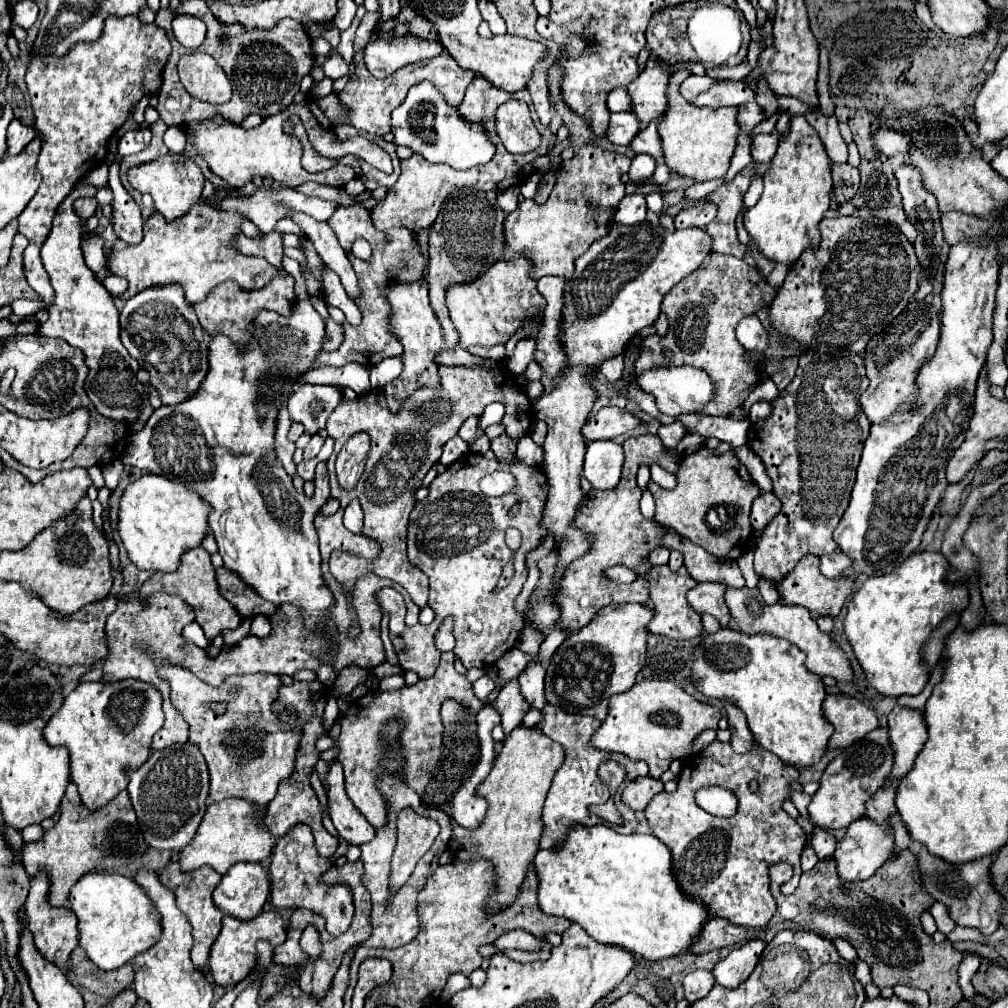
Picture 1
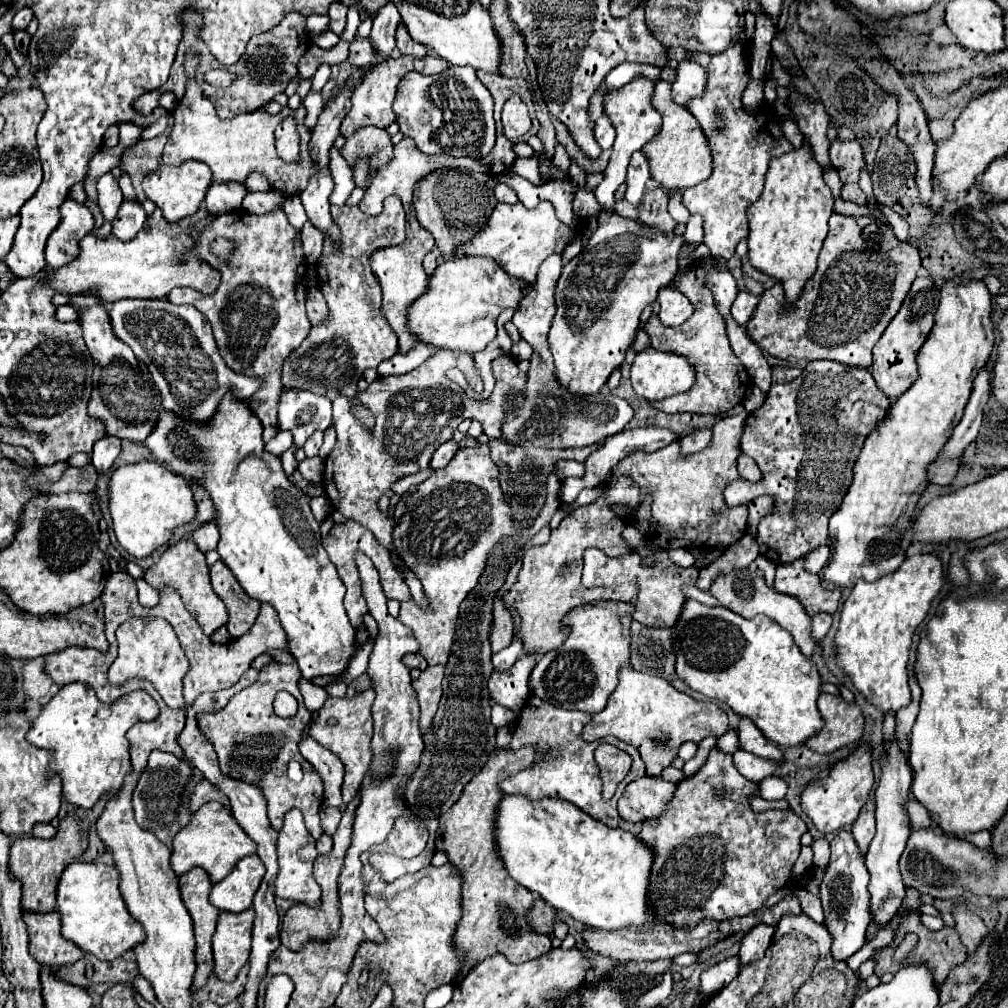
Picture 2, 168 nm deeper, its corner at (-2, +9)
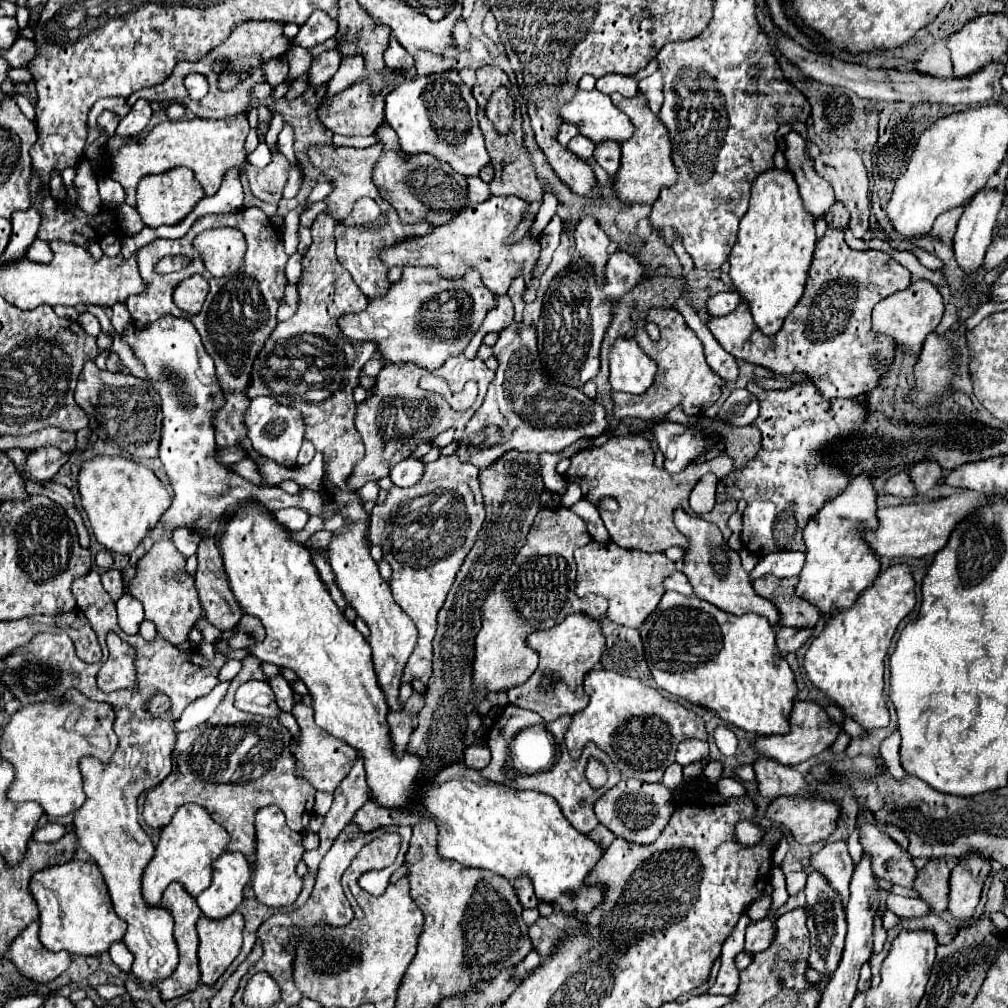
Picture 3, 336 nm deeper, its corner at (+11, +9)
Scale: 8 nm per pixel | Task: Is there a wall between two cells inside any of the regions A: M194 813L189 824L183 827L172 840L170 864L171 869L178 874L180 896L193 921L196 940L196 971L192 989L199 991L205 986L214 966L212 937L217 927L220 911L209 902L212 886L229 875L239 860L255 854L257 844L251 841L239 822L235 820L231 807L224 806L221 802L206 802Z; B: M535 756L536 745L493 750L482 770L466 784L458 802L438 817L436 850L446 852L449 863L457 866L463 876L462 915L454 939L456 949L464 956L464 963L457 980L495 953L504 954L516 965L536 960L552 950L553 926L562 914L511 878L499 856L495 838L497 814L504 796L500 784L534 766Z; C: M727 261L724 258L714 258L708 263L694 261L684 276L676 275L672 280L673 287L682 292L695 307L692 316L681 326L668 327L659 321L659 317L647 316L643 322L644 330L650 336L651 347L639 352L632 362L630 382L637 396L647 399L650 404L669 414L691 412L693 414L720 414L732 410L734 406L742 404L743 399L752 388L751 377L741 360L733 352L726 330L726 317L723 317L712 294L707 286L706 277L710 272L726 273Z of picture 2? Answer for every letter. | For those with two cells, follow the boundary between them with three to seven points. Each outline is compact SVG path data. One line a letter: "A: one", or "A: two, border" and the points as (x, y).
A: two, border (178, 875), (185, 873), (191, 867), (198, 866), (208, 873), (208, 878), (213, 883)
B: two, border (535, 896), (531, 905), (525, 911), (525, 922), (534, 933), (548, 934), (550, 936)
C: two, border (651, 347), (683, 355), (694, 367), (695, 380), (693, 385), (685, 392), (650, 402)

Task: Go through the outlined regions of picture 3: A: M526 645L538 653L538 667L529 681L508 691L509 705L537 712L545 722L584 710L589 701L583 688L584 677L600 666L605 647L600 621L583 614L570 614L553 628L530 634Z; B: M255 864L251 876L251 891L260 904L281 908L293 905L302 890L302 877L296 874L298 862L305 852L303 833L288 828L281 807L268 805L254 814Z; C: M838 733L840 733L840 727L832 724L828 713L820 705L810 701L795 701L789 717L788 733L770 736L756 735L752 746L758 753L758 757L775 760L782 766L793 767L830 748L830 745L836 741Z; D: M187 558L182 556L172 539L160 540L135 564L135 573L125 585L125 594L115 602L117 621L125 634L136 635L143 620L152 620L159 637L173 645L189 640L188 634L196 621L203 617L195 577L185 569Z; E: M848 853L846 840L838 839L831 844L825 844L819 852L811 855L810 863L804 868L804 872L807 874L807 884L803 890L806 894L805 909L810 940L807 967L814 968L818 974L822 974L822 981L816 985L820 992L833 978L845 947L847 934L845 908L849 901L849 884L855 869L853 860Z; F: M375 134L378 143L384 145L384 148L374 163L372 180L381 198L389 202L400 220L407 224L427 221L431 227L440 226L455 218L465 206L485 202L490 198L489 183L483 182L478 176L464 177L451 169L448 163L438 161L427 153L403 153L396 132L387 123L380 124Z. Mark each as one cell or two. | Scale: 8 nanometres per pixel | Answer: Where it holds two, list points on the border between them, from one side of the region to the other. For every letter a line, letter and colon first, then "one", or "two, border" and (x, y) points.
A: one
B: one
C: one
D: two, border (125, 593), (134, 597), (141, 604), (145, 618)
E: two, border (807, 875), (810, 872), (817, 872), (837, 896), (839, 904), (844, 909)
F: two, border (466, 177), (466, 198), (470, 203)

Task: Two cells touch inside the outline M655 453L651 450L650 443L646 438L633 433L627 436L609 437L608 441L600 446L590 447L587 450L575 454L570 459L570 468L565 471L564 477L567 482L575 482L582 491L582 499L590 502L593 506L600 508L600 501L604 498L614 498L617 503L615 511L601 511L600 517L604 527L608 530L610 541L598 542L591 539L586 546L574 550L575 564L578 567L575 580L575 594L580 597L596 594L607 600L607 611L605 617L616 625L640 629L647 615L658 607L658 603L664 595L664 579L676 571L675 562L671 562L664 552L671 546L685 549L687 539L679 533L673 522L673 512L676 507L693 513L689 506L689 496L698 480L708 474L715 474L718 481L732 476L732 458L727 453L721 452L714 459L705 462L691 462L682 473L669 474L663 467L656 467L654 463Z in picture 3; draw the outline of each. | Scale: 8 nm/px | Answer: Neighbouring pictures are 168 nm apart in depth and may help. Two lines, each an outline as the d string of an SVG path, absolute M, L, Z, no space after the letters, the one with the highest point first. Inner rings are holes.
M631 433L627 436L612 435L604 444L590 447L569 458L570 468L565 471L565 481L578 484L583 500L597 508L600 508L600 501L604 498L614 498L617 503L617 510L600 510L600 517L608 530L610 541L620 548L648 553L664 553L671 546L685 549L687 539L679 533L673 522L675 508L681 507L684 511L693 513L688 498L704 474L715 474L720 482L732 476L733 459L725 452L705 462L691 462L679 474L669 474L663 467L656 467L654 457L655 453L648 440Z
M591 539L586 546L574 550L575 564L578 567L575 580L575 594L580 597L596 594L607 600L605 617L616 625L640 629L647 615L658 607L664 595L664 579L676 571L664 553L620 548L614 542L598 542Z

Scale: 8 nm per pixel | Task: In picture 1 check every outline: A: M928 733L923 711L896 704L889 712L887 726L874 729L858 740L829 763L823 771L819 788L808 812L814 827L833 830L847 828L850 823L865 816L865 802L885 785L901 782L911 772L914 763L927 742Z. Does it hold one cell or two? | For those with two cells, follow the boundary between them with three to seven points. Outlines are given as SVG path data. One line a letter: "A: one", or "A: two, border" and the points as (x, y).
A: two, border (887, 726), (888, 742), (893, 752), (892, 766), (885, 780), (887, 784)

